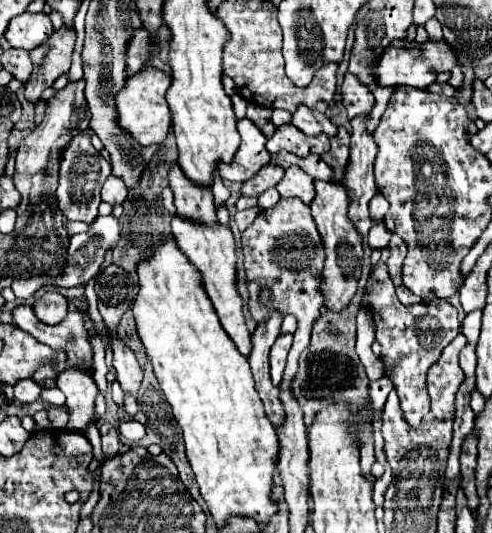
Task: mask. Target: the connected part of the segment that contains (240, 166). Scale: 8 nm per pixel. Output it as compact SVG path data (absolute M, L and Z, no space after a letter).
M241 119L237 123L237 129L241 135L241 147L229 165L221 163L219 171L221 171L221 179L233 183L245 183L253 175L257 175L261 167L269 165L271 153L265 149L265 141L267 141L265 135L249 119Z

